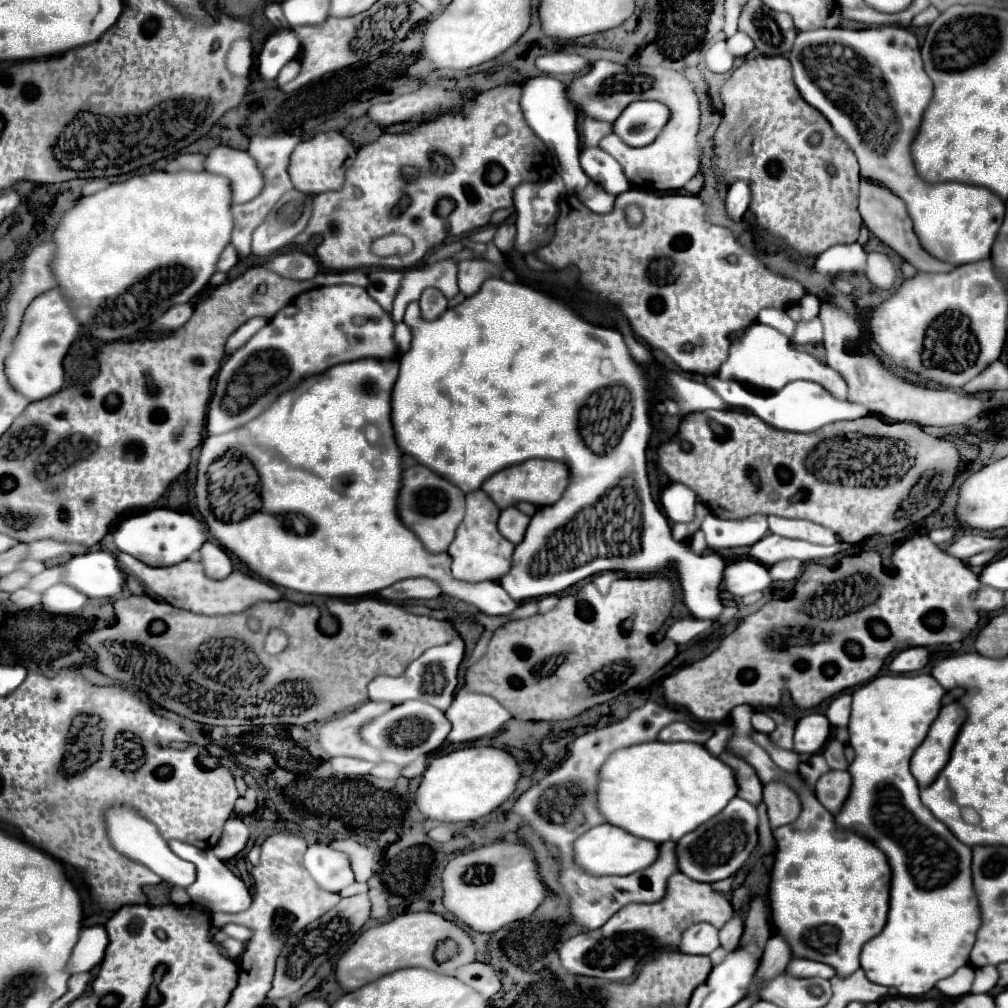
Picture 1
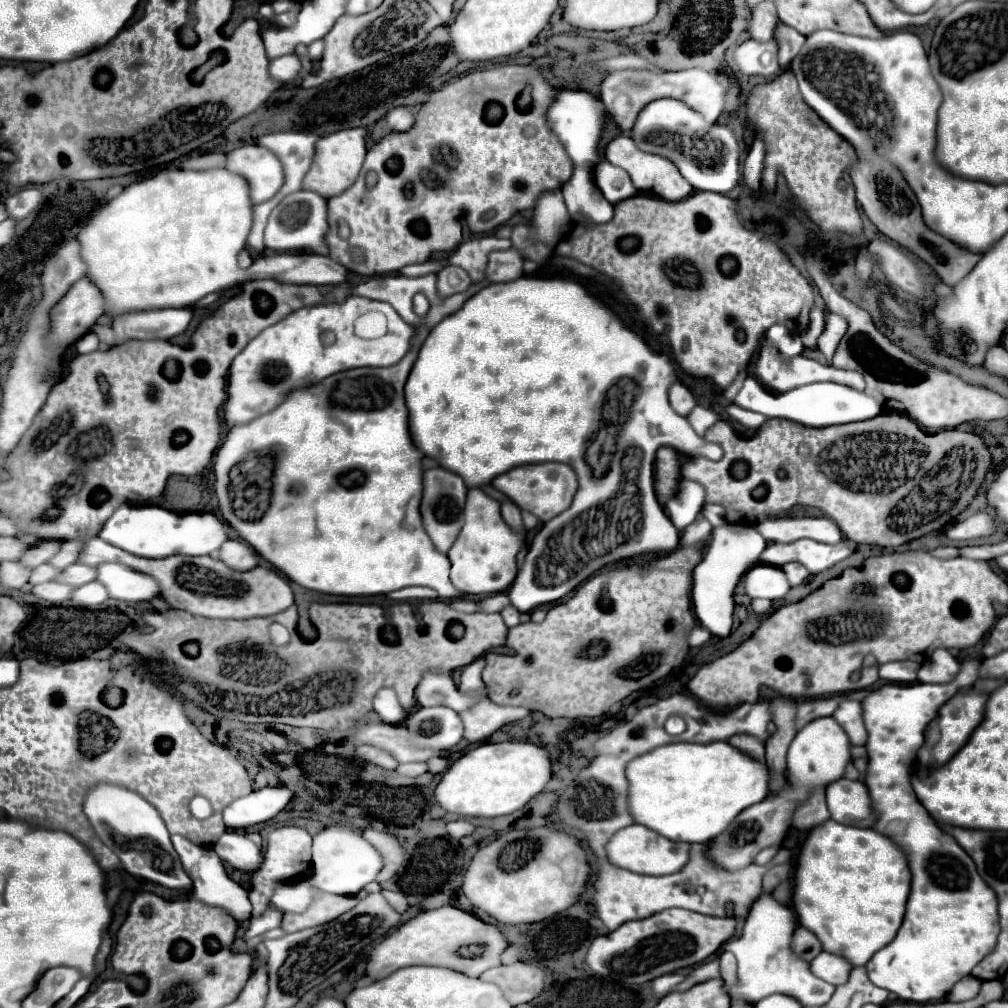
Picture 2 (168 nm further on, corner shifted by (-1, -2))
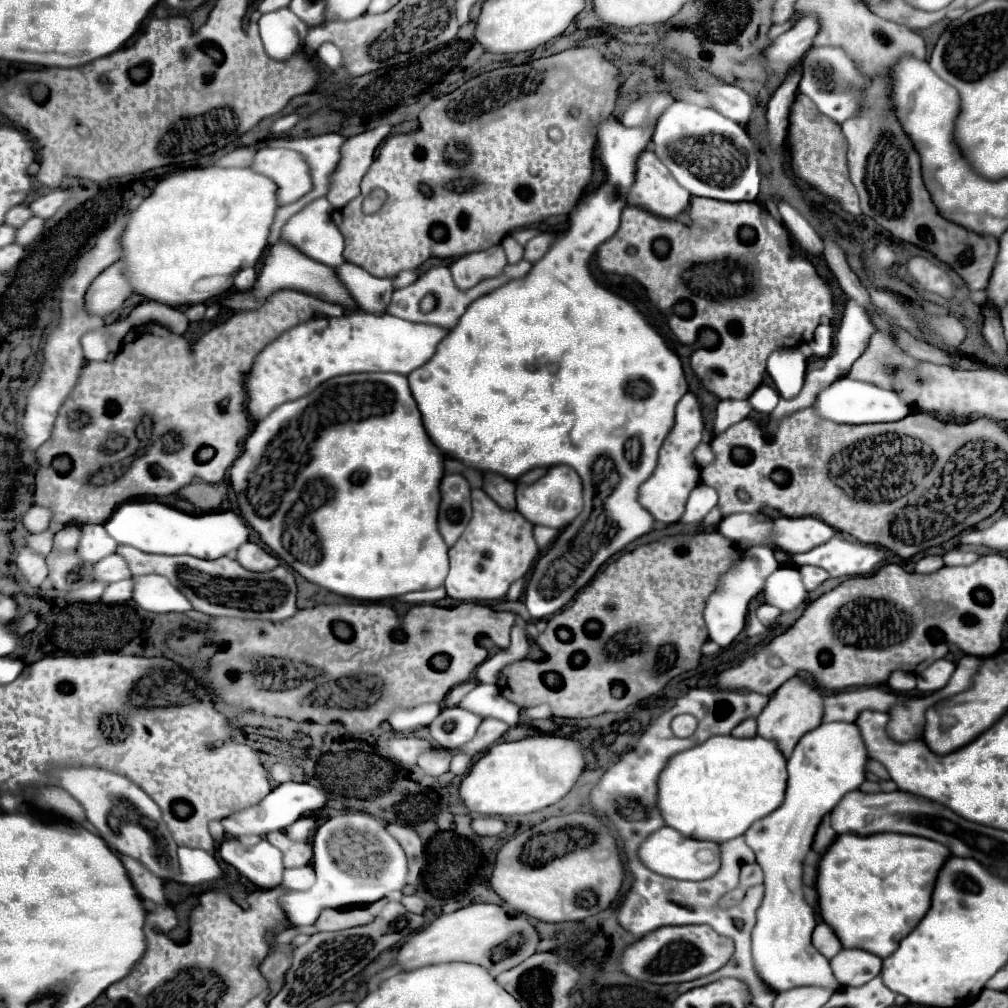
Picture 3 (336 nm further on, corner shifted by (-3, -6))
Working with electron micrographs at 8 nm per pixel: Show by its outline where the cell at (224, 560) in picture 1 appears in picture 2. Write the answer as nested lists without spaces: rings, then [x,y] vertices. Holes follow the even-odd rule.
[[[226,540],[222,544],[222,548],[218,550],[218,558],[228,568],[238,570],[238,572],[244,572],[248,568],[258,566],[258,554],[242,540]]]

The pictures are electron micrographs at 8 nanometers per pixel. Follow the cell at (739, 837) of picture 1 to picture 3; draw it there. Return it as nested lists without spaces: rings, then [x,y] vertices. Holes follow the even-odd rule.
[[[824,722],[814,728],[814,732],[808,732],[788,758],[788,788],[782,808],[754,822],[744,834],[746,844],[756,854],[758,866],[764,870],[764,902],[752,930],[752,956],[758,976],[776,992],[810,984],[838,988],[830,960],[810,942],[816,928],[816,910],[804,900],[802,864],[812,848],[822,818],[834,810],[834,804],[848,792],[858,790],[866,780],[868,760],[856,724]]]

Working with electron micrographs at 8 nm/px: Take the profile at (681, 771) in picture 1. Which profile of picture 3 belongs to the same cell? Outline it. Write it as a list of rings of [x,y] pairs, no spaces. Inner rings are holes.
[[[712,736],[670,760],[658,782],[658,808],[666,824],[684,836],[722,844],[780,808],[786,780],[786,758],[776,740]]]

